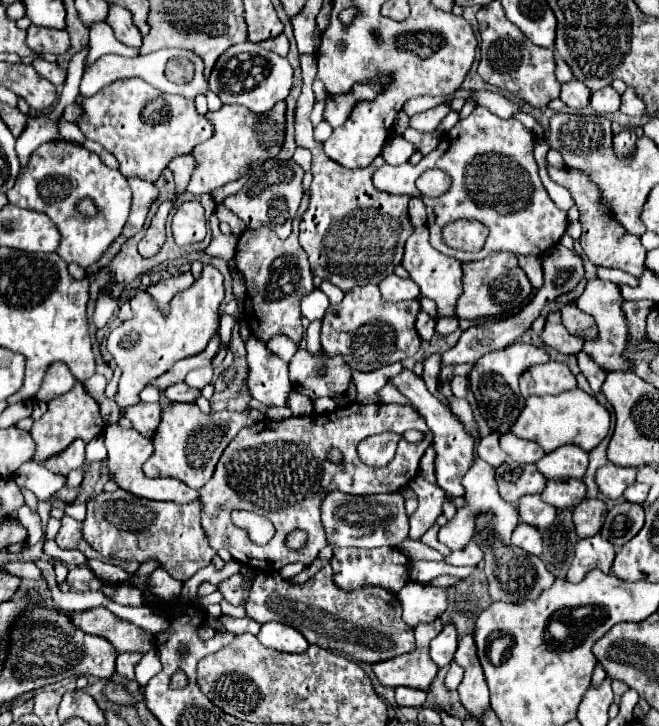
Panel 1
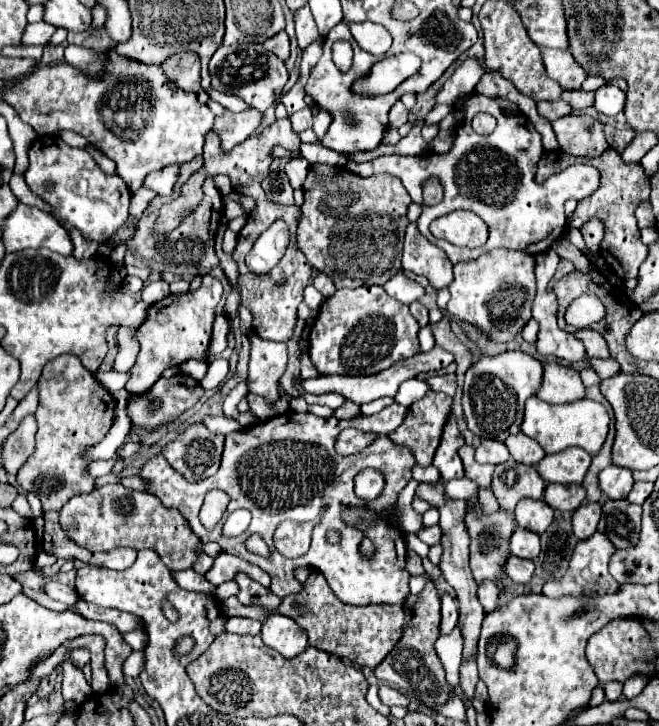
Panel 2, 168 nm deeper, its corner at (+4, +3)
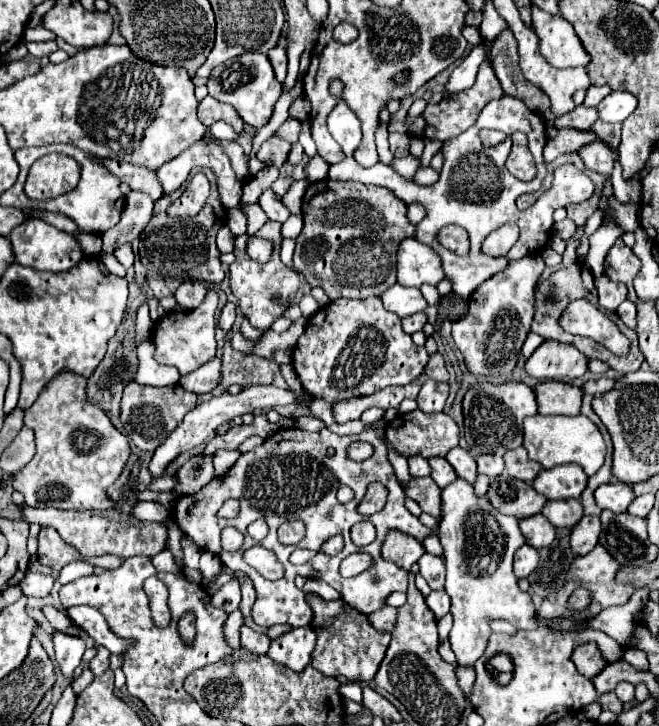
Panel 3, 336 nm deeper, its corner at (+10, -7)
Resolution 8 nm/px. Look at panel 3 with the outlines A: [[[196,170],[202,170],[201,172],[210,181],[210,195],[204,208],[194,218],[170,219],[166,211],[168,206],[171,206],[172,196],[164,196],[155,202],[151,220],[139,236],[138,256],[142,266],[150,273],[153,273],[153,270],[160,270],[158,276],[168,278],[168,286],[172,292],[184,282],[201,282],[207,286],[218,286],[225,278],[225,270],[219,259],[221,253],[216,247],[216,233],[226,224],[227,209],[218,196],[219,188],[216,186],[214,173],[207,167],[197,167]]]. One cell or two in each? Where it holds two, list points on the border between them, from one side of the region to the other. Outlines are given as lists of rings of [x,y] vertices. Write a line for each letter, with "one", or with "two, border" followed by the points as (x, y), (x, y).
A: one

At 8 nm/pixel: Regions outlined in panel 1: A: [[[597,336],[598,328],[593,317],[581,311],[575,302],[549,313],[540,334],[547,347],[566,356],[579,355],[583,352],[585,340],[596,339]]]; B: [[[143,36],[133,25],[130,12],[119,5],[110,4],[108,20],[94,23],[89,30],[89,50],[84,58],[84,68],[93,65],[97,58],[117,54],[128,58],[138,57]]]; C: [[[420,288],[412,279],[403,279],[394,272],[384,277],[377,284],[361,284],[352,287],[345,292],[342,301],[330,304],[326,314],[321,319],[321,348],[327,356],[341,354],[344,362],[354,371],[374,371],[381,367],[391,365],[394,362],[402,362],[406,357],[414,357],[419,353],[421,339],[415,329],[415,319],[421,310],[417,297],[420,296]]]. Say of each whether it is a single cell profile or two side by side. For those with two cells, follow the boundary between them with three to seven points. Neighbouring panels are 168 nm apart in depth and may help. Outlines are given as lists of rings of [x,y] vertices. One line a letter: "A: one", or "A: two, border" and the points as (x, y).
A: two, border (560, 309), (561, 323), (571, 333), (579, 333), (585, 339)
B: two, border (107, 21), (114, 36), (119, 41), (138, 50)
C: two, border (377, 284), (379, 293), (386, 300), (416, 299)

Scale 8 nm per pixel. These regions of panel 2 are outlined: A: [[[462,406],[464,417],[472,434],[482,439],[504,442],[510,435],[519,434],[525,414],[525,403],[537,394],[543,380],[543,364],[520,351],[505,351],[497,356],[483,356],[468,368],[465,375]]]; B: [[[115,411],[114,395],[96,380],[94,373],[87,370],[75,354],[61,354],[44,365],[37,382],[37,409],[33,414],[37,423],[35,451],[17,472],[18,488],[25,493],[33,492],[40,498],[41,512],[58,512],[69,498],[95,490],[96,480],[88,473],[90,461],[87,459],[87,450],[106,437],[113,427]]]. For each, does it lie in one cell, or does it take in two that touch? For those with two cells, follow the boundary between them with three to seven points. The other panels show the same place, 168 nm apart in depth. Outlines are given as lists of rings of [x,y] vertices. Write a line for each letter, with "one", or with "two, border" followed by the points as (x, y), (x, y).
A: one
B: one

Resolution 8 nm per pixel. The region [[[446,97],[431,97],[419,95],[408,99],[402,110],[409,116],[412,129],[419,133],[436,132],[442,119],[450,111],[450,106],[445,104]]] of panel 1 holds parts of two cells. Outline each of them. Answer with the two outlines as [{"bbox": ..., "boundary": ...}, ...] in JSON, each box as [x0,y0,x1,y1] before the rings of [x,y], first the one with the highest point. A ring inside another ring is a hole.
[{"bbox":[402,95,449,116],"boundary":[[[419,95],[419,97],[413,97],[412,99],[408,99],[406,103],[402,106],[402,110],[409,116],[416,115],[416,113],[421,113],[424,111],[428,111],[432,107],[437,107],[441,103],[445,103],[449,98],[446,97],[431,97],[425,95]]]},{"bbox":[409,103,450,133],"boundary":[[[441,103],[437,105],[437,107],[428,109],[428,111],[416,113],[416,115],[409,117],[409,127],[415,129],[415,131],[419,133],[436,132],[438,125],[440,125],[440,122],[442,122],[442,119],[444,119],[450,109],[449,105]]]}]

